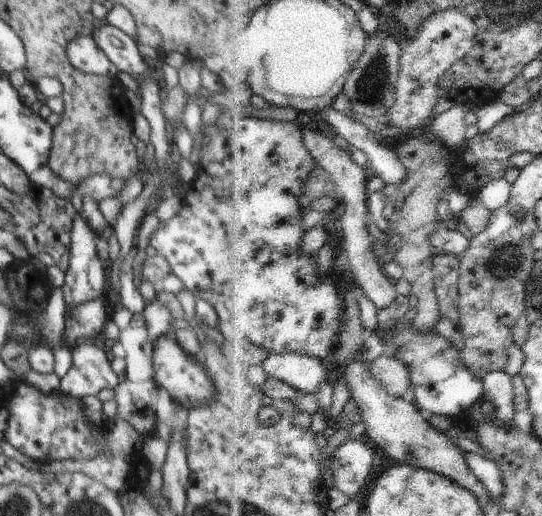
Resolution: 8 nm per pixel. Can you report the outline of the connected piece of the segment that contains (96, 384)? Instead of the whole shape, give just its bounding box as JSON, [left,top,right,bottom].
[60,342,121,399]

